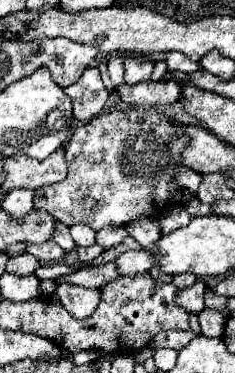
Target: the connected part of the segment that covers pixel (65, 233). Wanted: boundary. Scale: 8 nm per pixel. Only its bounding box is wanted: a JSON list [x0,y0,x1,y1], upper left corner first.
[53,223,75,251]

